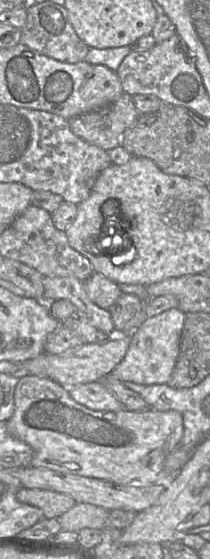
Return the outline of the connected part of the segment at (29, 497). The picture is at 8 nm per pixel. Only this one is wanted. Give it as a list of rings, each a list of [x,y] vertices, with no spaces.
[[[24,487],[17,492],[16,498],[21,503],[40,508],[47,519],[59,518],[77,503],[63,493]]]

